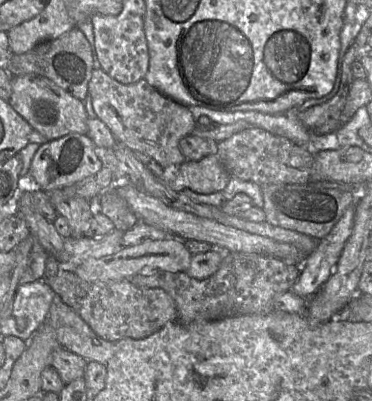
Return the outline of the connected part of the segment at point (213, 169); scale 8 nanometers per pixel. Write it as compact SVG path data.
M210 155L197 161L185 160L178 166L177 174L168 183L168 187L181 192L188 188L196 193L223 191L230 174L216 155Z

